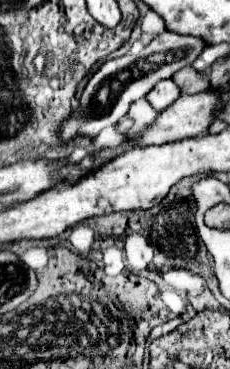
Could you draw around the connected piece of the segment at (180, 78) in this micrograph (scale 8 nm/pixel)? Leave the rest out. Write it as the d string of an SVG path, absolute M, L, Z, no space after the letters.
M192 66L182 68L180 72L176 72L172 76L172 80L182 90L182 94L198 94L198 92L202 92L202 90L206 90L210 86L208 74L204 74L204 86L202 86L202 72L194 70Z

